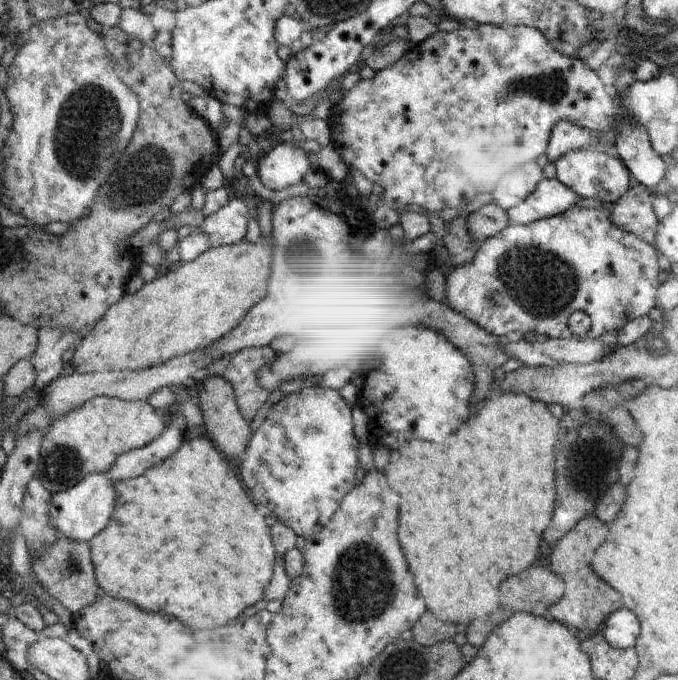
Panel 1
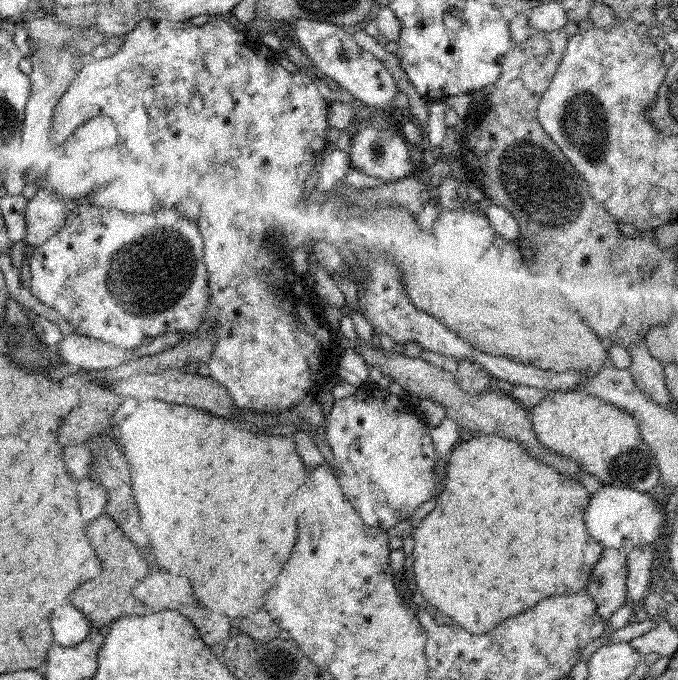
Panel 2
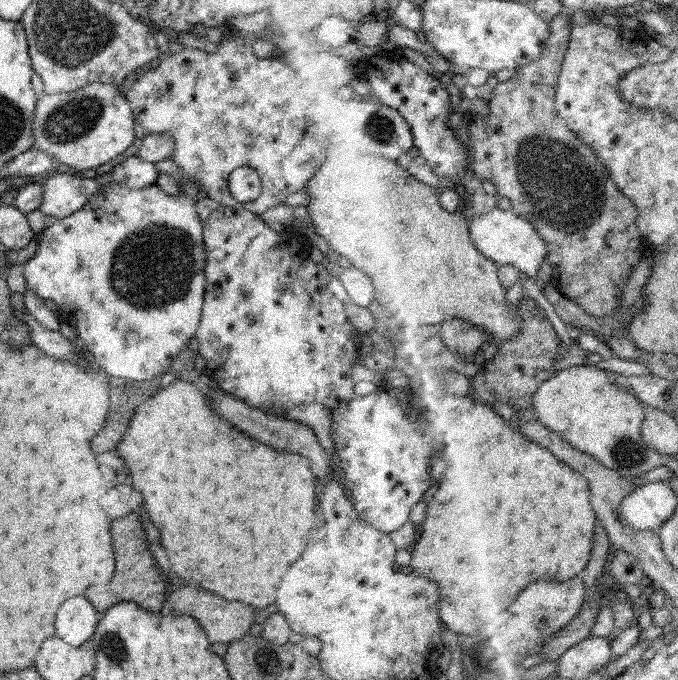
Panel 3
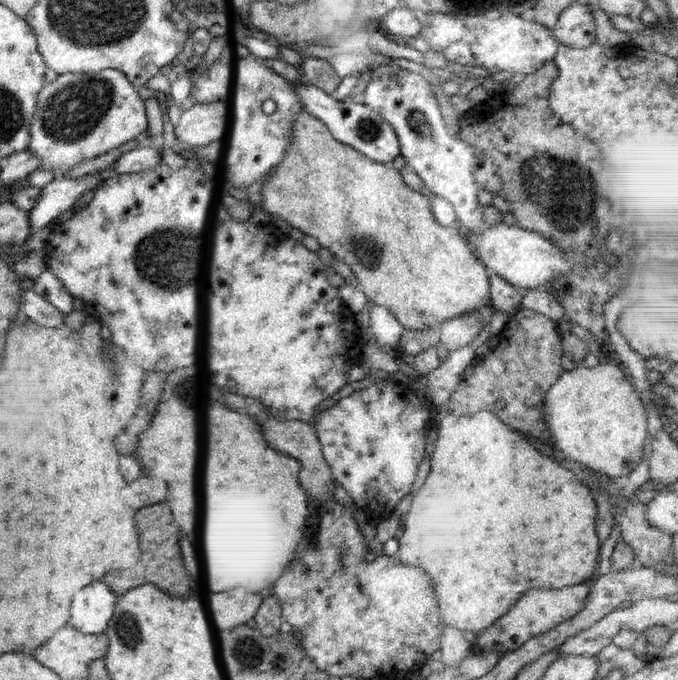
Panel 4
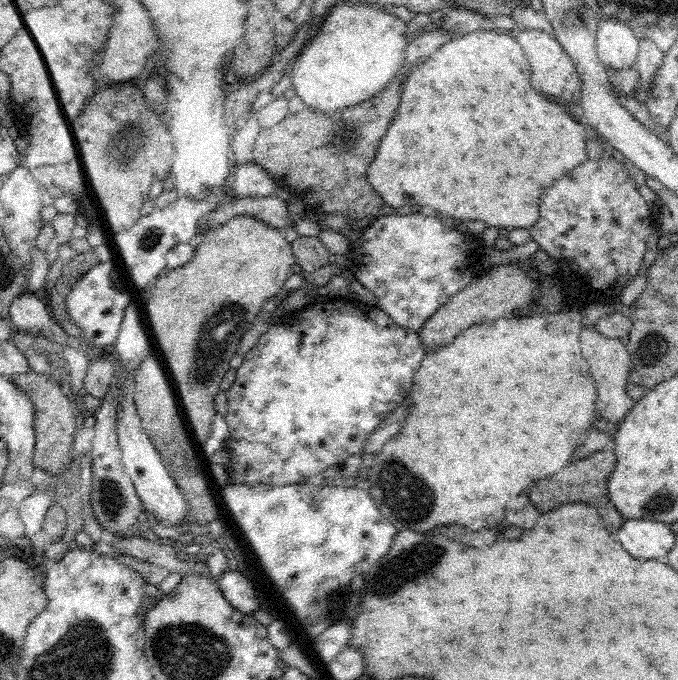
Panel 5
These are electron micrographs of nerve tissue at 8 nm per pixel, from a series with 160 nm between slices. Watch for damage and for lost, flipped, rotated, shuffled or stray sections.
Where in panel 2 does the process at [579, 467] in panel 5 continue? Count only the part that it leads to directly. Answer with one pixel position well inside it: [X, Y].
[105, 600]

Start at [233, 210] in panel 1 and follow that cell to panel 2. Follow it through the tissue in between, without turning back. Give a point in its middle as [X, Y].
[468, 233]

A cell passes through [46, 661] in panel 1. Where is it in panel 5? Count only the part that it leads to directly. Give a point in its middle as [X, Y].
[618, 46]

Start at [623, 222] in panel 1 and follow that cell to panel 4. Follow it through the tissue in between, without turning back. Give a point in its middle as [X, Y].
[9, 226]

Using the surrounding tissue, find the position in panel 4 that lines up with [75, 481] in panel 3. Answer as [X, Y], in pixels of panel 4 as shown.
[84, 473]

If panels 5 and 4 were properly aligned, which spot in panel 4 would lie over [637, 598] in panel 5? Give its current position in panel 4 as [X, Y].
[38, 587]

